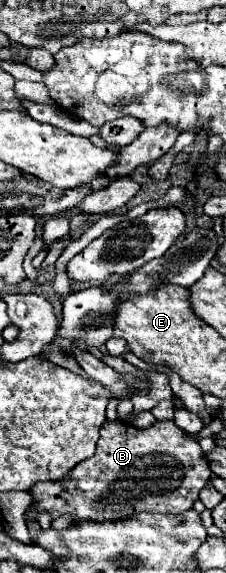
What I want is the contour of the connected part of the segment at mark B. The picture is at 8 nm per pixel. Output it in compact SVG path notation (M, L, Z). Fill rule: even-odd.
M108 420L100 428L100 440L92 458L78 462L62 480L36 484L28 490L32 504L26 518L36 522L42 512L48 512L52 518L68 514L72 524L78 526L84 520L124 520L140 512L180 516L198 500L210 474L210 464L200 444L174 422L154 422L150 428L140 430L122 420Z

